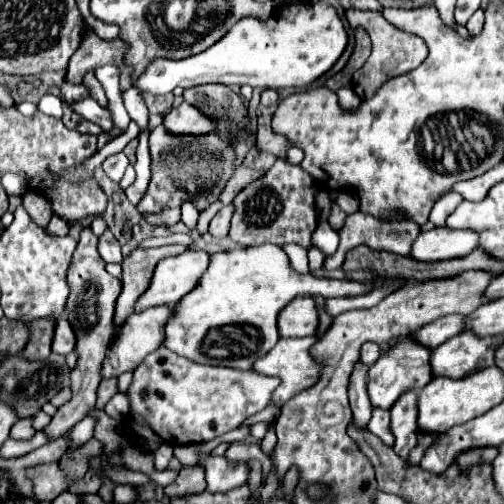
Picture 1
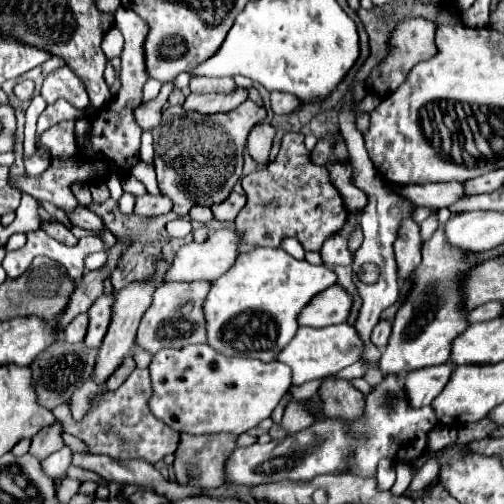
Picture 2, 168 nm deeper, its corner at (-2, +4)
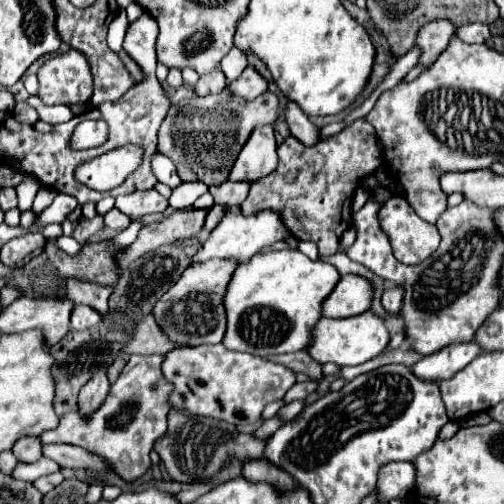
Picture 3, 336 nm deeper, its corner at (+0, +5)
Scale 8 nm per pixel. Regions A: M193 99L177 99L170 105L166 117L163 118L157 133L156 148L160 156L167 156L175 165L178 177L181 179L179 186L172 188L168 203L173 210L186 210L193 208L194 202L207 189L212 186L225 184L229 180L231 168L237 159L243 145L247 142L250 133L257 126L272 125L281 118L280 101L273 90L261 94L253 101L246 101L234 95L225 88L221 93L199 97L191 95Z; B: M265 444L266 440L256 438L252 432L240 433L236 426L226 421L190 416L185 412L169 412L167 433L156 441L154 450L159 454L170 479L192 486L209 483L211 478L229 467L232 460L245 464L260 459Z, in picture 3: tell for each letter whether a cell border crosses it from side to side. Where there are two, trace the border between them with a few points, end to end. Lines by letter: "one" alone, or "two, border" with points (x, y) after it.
A: two, border (182, 182), (200, 180), (207, 188)
B: one

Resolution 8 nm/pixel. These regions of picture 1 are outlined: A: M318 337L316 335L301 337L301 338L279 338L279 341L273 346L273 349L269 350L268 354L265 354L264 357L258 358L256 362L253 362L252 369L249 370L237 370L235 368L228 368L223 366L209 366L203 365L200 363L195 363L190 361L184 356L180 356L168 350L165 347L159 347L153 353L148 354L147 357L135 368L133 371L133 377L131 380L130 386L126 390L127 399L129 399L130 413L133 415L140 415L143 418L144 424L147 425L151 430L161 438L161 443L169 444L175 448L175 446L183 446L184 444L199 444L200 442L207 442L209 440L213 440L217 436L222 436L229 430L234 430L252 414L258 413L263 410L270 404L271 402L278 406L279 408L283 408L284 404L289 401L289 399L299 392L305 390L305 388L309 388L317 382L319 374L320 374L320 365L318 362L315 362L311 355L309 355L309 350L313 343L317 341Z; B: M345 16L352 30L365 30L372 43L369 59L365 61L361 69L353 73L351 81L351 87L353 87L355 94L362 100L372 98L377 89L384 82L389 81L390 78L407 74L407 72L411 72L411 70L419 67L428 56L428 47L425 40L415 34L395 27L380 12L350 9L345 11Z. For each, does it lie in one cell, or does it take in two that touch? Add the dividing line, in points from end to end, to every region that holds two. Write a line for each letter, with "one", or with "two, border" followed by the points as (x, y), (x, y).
A: two, border (252, 369), (265, 375), (272, 375), (279, 381), (272, 392), (270, 402)
B: one

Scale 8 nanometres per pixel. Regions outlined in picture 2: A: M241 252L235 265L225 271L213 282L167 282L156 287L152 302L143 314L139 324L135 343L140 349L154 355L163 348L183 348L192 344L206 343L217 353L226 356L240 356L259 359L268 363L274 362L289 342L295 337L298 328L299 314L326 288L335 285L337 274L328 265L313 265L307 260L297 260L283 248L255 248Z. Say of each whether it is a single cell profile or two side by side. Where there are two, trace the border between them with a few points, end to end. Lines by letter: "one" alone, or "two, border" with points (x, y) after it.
A: two, border (212, 282), (203, 302), (206, 343)

